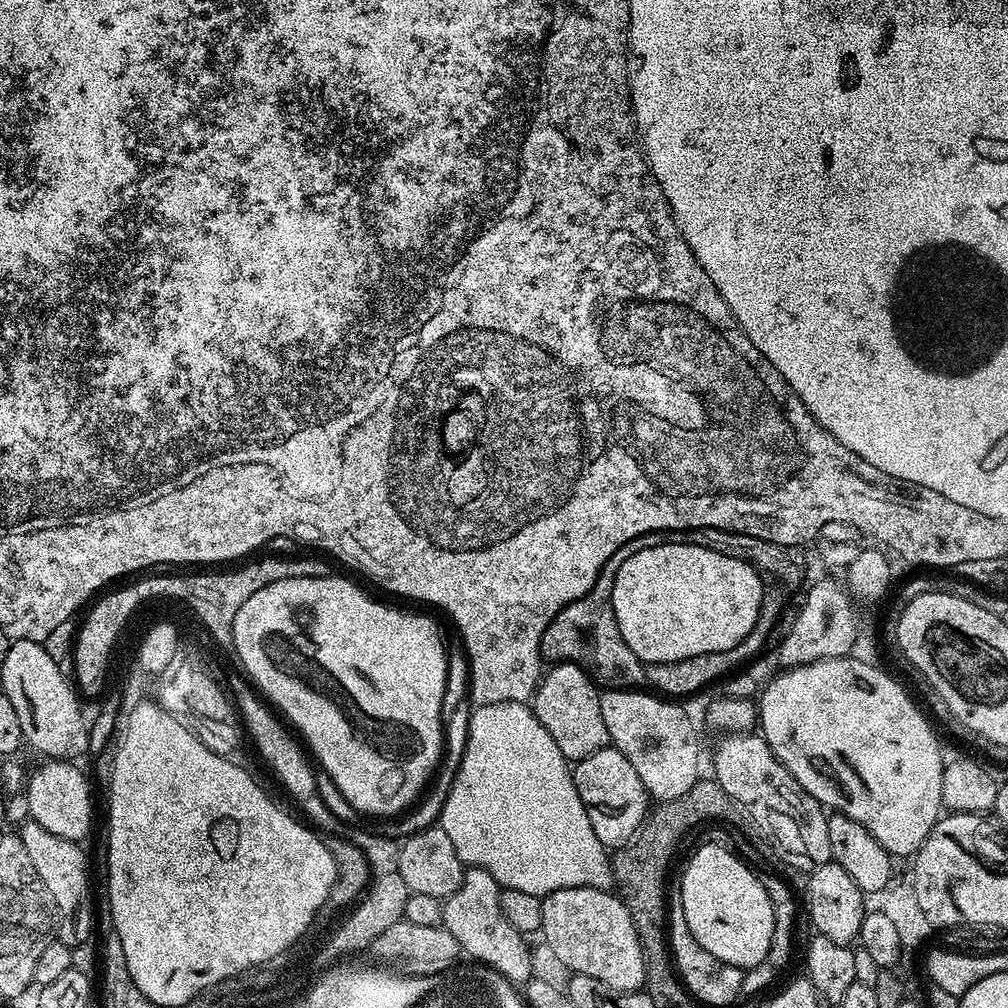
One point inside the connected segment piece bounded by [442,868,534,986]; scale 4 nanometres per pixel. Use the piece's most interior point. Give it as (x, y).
(473, 913)

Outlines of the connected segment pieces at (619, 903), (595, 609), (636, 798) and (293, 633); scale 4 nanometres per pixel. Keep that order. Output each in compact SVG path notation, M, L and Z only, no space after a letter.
M563 888L554 890L542 899L542 926L539 935L544 936L550 951L560 964L577 976L598 978L619 992L639 992L645 987L648 975L644 965L644 951L636 933L630 910L619 895L603 888Z
M610 576L610 582L604 584L602 580L596 580L594 586L582 598L570 602L557 614L546 626L546 634L542 634L540 654L545 661L553 665L576 664L592 677L597 685L605 689L623 688L632 690L640 678L645 675L645 665L626 646L626 638L622 638L622 630L618 630L618 618L614 618L614 606L612 595L614 594L614 578Z
M609 746L575 761L572 781L582 798L582 806L590 818L590 826L594 826L598 842L602 842L605 848L620 848L640 831L640 825L650 811L650 797L646 786L642 786L642 778L638 778L634 766L626 762L618 749Z
M329 574L322 578L286 578L270 582L270 586L262 586L262 590L258 590L258 594L250 594L250 598L242 602L242 610L234 614L232 633L234 634L232 648L240 655L241 666L248 671L247 679L259 689L263 699L300 736L304 735L303 743L314 757L315 763L317 765L320 763L322 771L330 774L334 786L342 790L346 802L350 802L350 806L357 813L365 812L368 816L380 816L379 818L395 818L425 791L442 755L442 713L445 711L444 700L446 701L448 691L446 640L445 637L440 637L440 628L430 617L415 616L412 612L399 612L398 609L391 608L380 600L371 600L358 585L351 584L346 577Z

